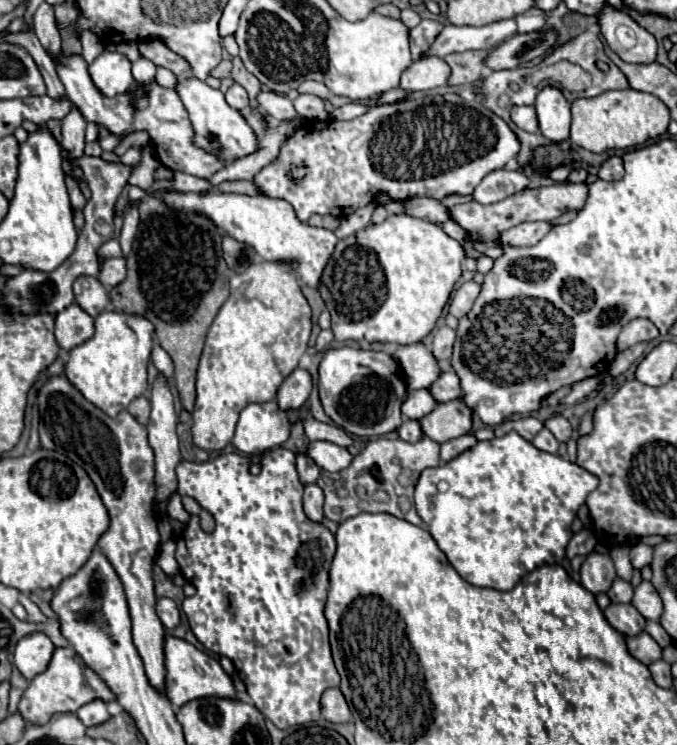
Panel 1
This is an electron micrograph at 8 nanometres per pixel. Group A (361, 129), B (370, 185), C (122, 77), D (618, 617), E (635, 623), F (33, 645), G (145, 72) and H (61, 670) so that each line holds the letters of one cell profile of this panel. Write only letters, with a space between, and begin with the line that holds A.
A B
C
D E
F
G
H

